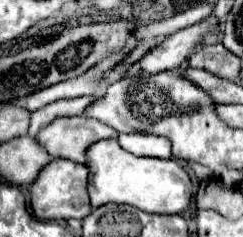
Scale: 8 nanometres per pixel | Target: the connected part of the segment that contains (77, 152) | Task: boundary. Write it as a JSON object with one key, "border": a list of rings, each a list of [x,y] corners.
{"border":[[[79,115],[79,117],[55,119],[49,127],[45,127],[37,135],[37,141],[49,151],[51,157],[63,157],[77,163],[85,163],[87,147],[91,147],[101,139],[113,139],[117,135],[119,133],[109,125]]]}

